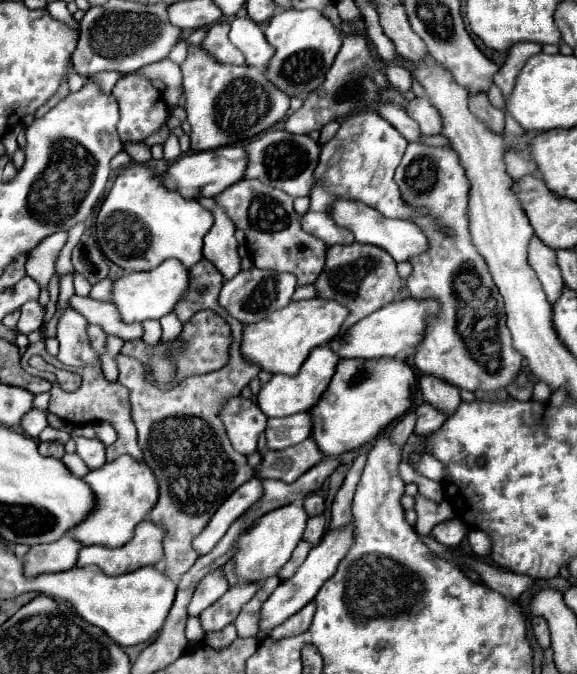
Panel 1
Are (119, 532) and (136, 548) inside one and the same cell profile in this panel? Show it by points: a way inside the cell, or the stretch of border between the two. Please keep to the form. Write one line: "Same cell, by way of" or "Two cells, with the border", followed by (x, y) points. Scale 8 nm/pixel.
Two cells, with the border (83, 546), (97, 544), (117, 548), (127, 544), (134, 537), (138, 524), (141, 524), (148, 518)

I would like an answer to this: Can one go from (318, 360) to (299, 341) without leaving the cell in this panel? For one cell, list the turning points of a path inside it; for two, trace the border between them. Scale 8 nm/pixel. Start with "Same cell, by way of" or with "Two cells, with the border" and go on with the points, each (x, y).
Two cells, with the border (272, 375), (285, 374), (295, 376), (314, 348), (329, 344)

